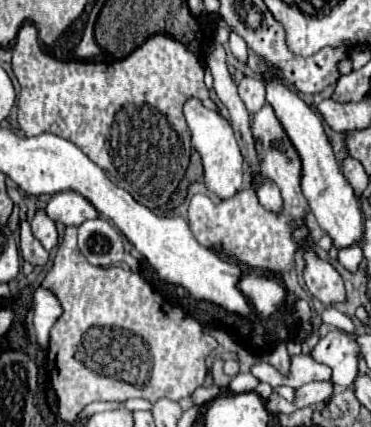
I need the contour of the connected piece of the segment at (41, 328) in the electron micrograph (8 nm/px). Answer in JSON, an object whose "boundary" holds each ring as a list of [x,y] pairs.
{"boundary":[[[38,286],[34,292],[34,328],[38,334],[38,344],[42,348],[48,346],[48,332],[54,326],[54,322],[62,314],[62,304],[54,296],[52,290]]]}

